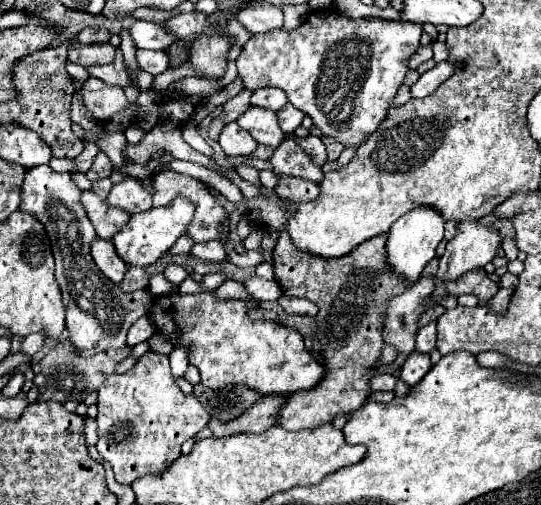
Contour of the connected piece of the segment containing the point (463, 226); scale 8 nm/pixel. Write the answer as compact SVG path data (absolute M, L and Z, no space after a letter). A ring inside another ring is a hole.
M480 220L460 222L454 240L446 244L446 252L440 258L436 278L448 282L468 270L486 266L496 256L500 242L500 232L488 224L482 224Z

